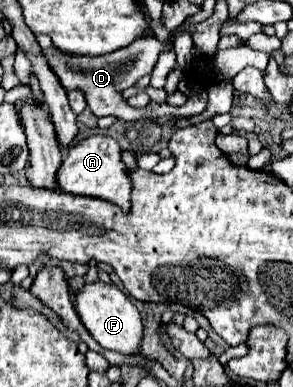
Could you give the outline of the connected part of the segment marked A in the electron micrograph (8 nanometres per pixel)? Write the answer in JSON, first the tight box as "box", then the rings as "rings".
{"box":[56,136,130,212],"rings":[[[90,136],[80,140],[78,144],[70,146],[64,154],[62,166],[56,174],[56,184],[60,190],[70,194],[84,194],[108,200],[120,206],[124,212],[130,208],[130,178],[126,176],[124,162],[120,158],[120,146],[114,138],[108,136]]]}

